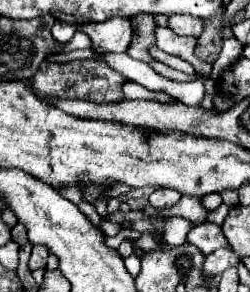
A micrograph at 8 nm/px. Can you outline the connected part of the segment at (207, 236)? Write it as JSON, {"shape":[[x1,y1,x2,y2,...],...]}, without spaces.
{"shape":[[205,222,194,226,186,240,199,248,205,256,219,248,231,248,223,235,221,226,213,223]]}

